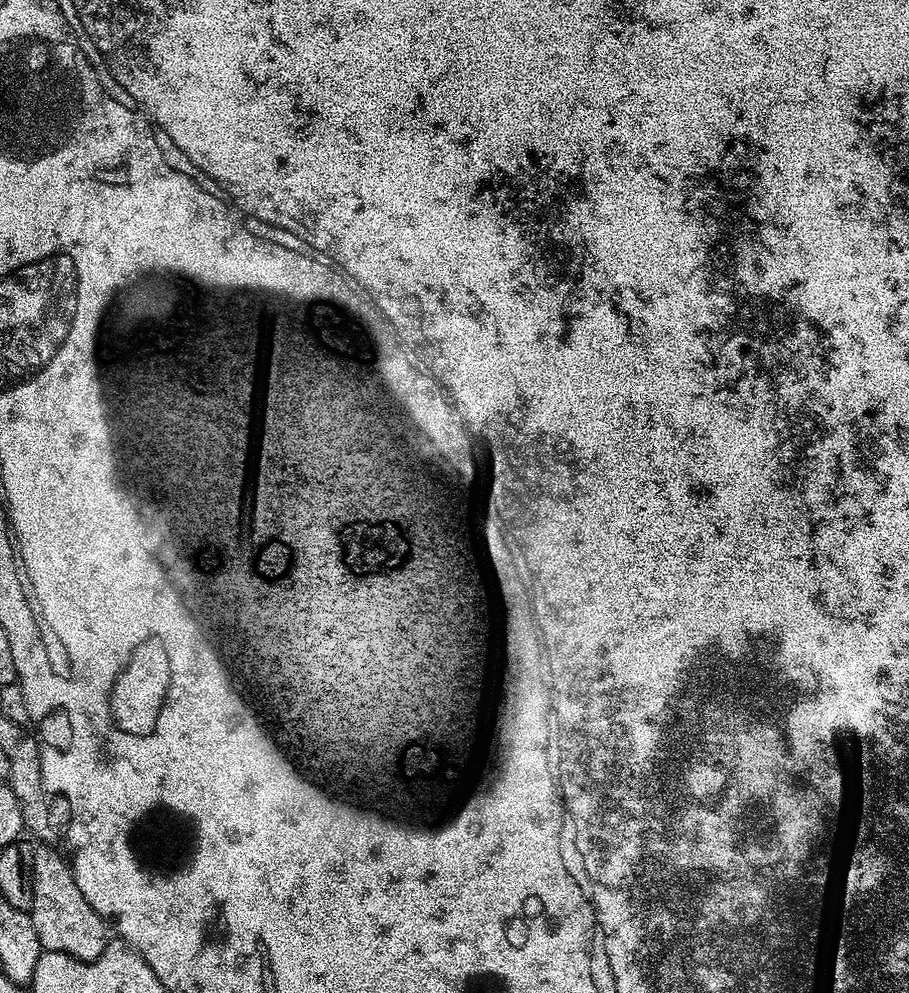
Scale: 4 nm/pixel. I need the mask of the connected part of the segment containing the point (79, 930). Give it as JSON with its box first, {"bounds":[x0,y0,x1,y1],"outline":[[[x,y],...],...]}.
{"bounds":[30,842,110,960],"outline":[[[44,842],[32,854],[32,907],[30,915],[34,931],[38,934],[41,949],[46,952],[70,954],[79,960],[97,960],[105,946],[110,943],[109,925],[104,917],[86,902],[78,882],[74,882],[72,865],[60,857],[60,852],[51,843]]]}

